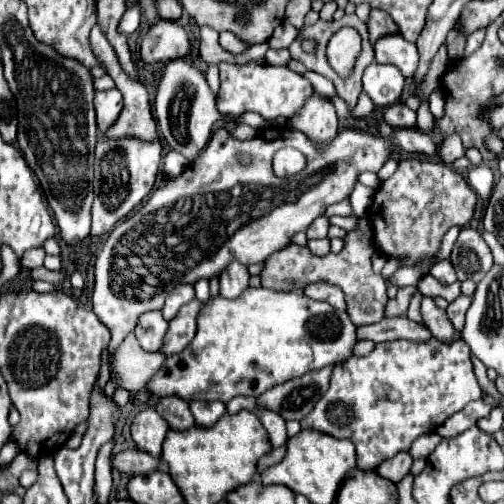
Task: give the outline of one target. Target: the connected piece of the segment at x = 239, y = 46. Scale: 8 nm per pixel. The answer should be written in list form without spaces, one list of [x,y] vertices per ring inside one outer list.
[[[229,31],[221,32],[219,35],[219,43],[230,53],[234,53],[234,55],[238,55],[246,51],[249,48],[249,45],[246,43],[242,43],[240,39],[238,39],[233,33]]]

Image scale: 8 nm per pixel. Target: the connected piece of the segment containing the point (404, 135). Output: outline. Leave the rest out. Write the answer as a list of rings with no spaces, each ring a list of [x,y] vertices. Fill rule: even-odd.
[[[394,127],[394,141],[408,153],[426,153],[426,155],[436,153],[436,147],[428,135],[408,127]]]

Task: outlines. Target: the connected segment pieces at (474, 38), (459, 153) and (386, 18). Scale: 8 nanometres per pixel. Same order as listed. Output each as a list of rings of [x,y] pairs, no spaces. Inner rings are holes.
[[[485,28],[479,29],[467,38],[466,46],[461,59],[464,59],[470,54],[472,54],[475,48],[478,48],[481,45],[485,37],[485,30]]]
[[[460,135],[448,137],[448,139],[444,141],[444,145],[442,145],[442,149],[438,151],[438,155],[440,155],[440,159],[442,159],[444,163],[448,163],[448,165],[450,165],[454,159],[464,157],[464,145],[462,145]]]
[[[372,9],[372,11],[370,11],[370,17],[368,17],[366,25],[368,25],[368,35],[370,35],[370,41],[372,41],[372,43],[374,43],[376,39],[380,39],[382,35],[398,33],[396,23],[390,19],[390,15],[386,15],[384,11],[378,11],[378,9]]]

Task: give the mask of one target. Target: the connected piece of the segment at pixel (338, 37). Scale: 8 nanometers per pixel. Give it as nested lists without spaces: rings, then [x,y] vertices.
[[[340,29],[328,43],[328,61],[338,75],[348,75],[360,51],[360,35],[354,29]]]

